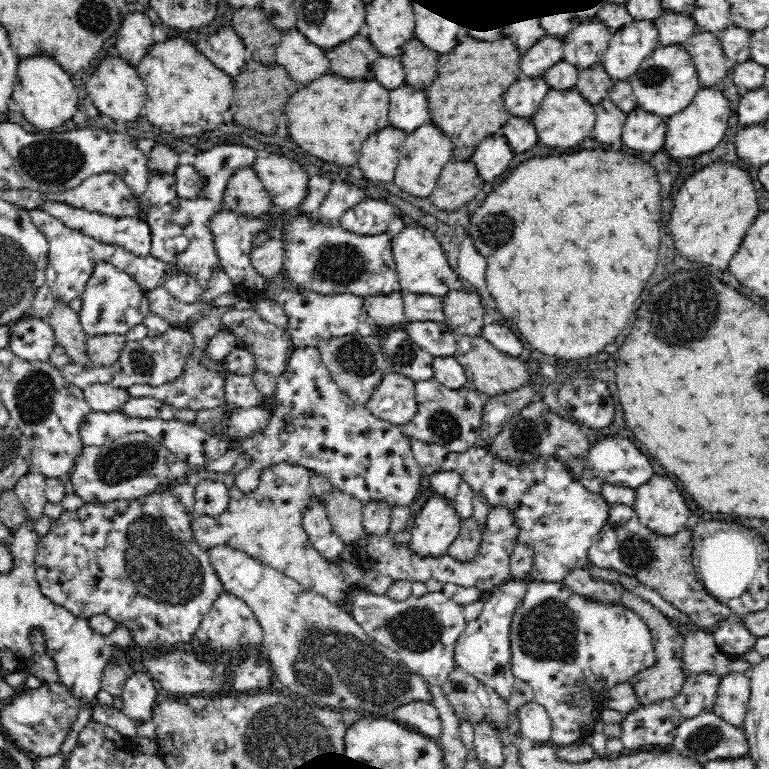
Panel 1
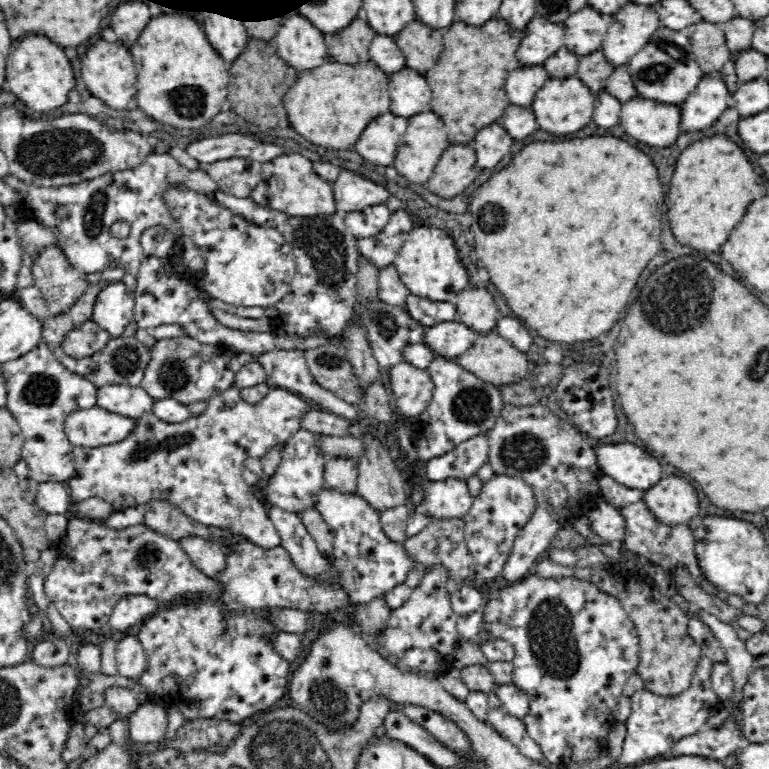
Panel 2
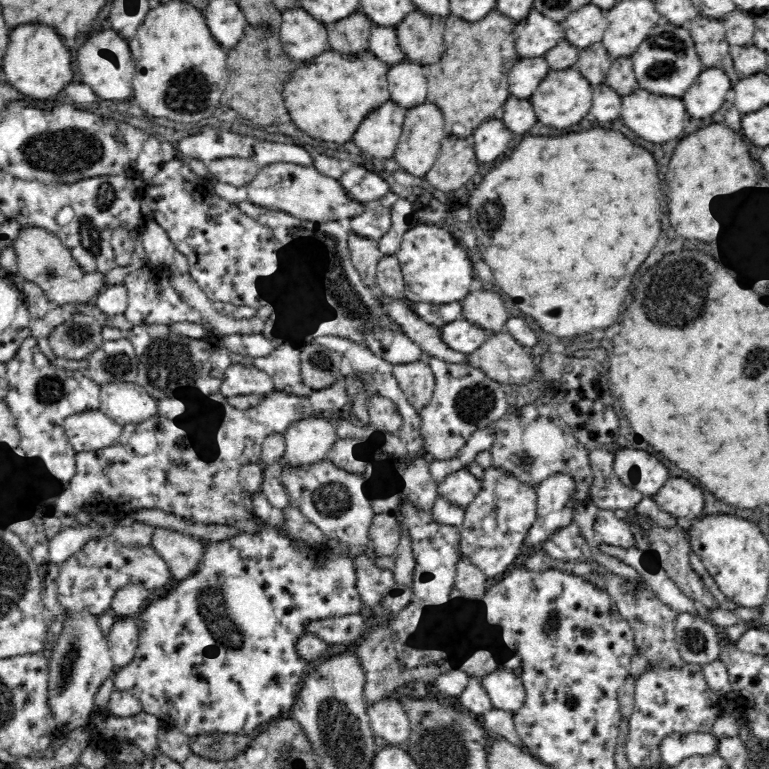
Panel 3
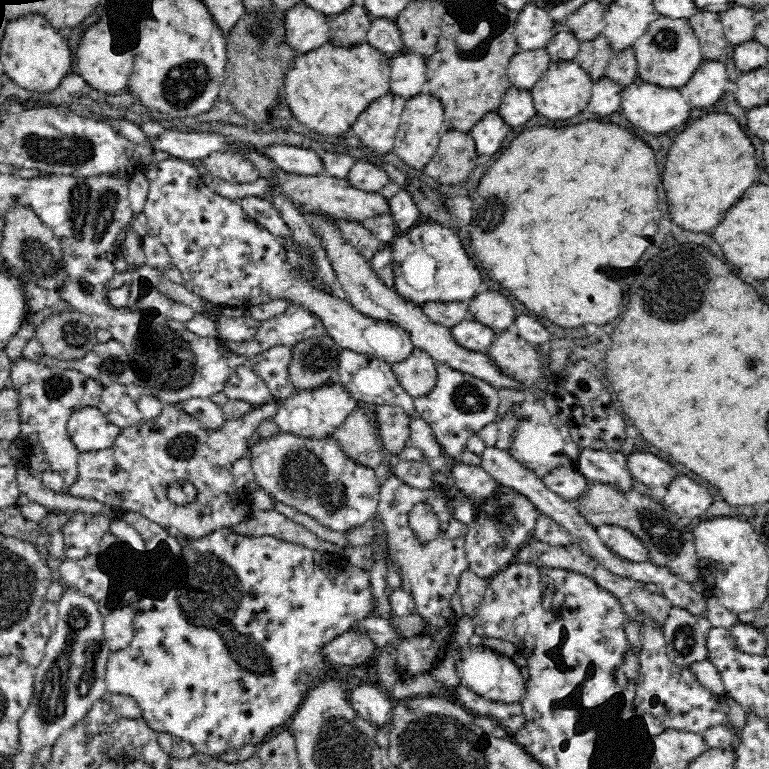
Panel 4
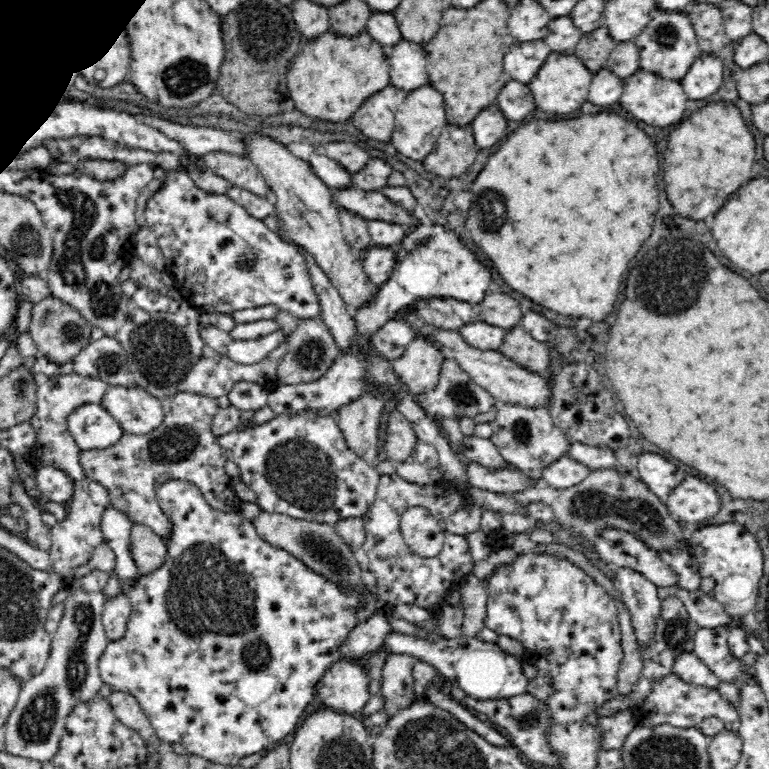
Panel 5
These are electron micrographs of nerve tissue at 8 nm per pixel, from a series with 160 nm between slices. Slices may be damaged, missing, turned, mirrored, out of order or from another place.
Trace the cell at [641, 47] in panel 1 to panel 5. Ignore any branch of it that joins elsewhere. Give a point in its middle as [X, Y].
[627, 12]

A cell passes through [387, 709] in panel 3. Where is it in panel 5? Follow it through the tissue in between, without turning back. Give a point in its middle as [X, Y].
[345, 688]

